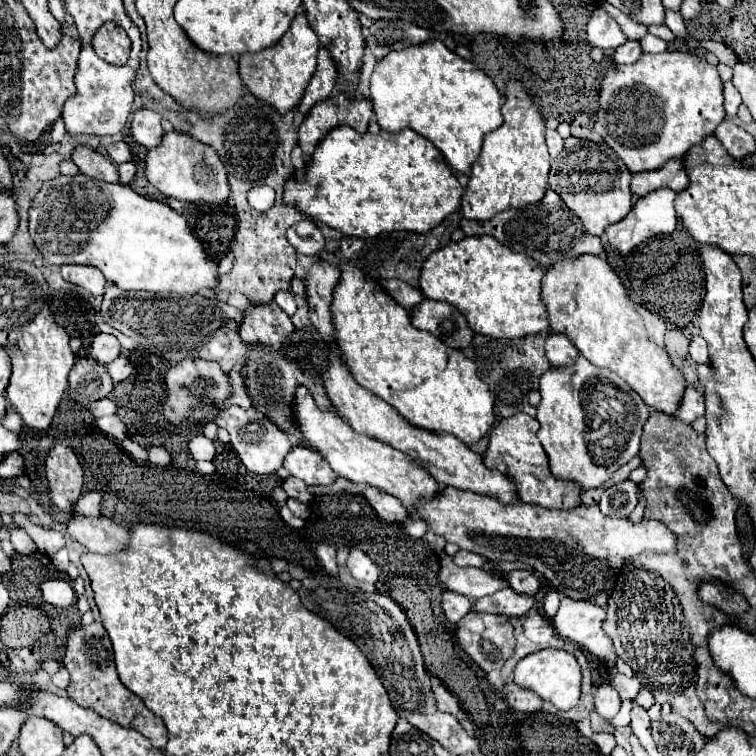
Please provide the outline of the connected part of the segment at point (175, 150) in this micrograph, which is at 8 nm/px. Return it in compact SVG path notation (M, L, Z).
M169 130L163 136L163 142L155 148L147 150L145 158L145 176L147 180L165 196L183 200L183 202L199 202L205 200L209 204L221 204L227 200L229 188L227 188L227 172L219 160L219 156L213 152L205 152L207 146L201 142L195 142L185 132Z

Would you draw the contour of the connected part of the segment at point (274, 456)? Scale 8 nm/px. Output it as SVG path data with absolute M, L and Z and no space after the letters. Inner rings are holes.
M231 406L231 408L215 414L211 420L217 422L221 428L225 428L231 434L231 446L235 448L235 452L239 454L239 458L247 466L247 470L251 470L253 474L273 474L277 468L283 466L283 458L291 450L289 436L259 410L255 410L255 408L245 410L239 406Z

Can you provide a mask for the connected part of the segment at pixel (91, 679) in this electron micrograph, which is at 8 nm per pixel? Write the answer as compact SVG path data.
M93 622L89 626L79 626L77 630L73 630L69 634L63 664L71 674L71 686L67 688L71 700L75 700L79 706L83 706L87 710L93 710L93 712L101 714L103 718L109 718L109 720L117 722L123 728L131 728L131 730L141 732L157 748L163 748L167 744L167 728L165 728L163 720L159 716L155 716L141 702L139 696L135 696L133 692L129 692L121 684L121 680L115 672L111 640L109 640L101 622Z

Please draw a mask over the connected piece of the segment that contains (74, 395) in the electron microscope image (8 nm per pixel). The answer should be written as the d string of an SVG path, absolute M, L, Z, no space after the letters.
M91 356L77 358L69 372L69 398L87 406L99 398L105 398L113 390L113 380L107 366L93 360Z

